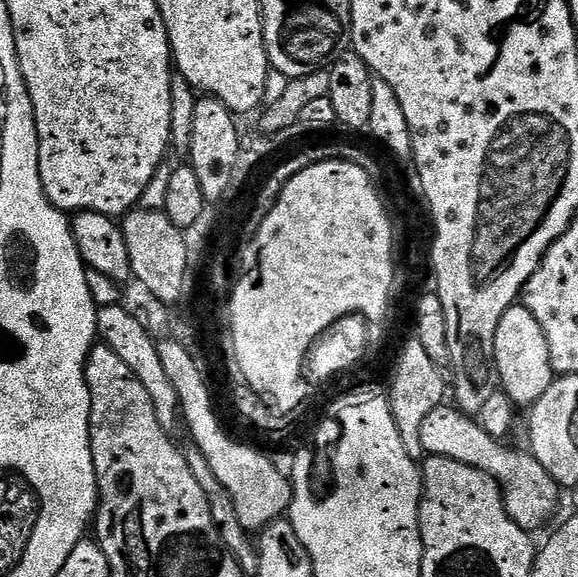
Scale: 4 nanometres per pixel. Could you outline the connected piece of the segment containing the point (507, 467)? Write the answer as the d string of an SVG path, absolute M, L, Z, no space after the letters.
M443 405L426 415L422 423L421 440L425 454L448 457L488 472L503 489L504 503L510 518L527 533L534 533L534 530L553 520L561 486L531 452L504 446L503 442L486 432L477 420L461 413L459 408Z

